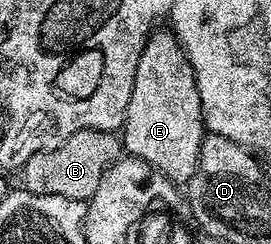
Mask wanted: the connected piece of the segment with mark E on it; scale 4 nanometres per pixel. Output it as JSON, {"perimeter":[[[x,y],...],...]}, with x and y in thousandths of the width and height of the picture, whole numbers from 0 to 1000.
{"perimeter":[[[561,131],[520,209],[520,242],[506,266],[506,307],[491,340],[491,389],[469,443],[469,488],[446,533],[458,615],[487,639],[550,664],[568,693],[609,713],[631,746],[690,750],[734,689],[734,623],[753,557],[749,426],[727,365],[720,279],[705,270],[705,246],[694,242],[675,180],[661,172],[642,131]]]}

